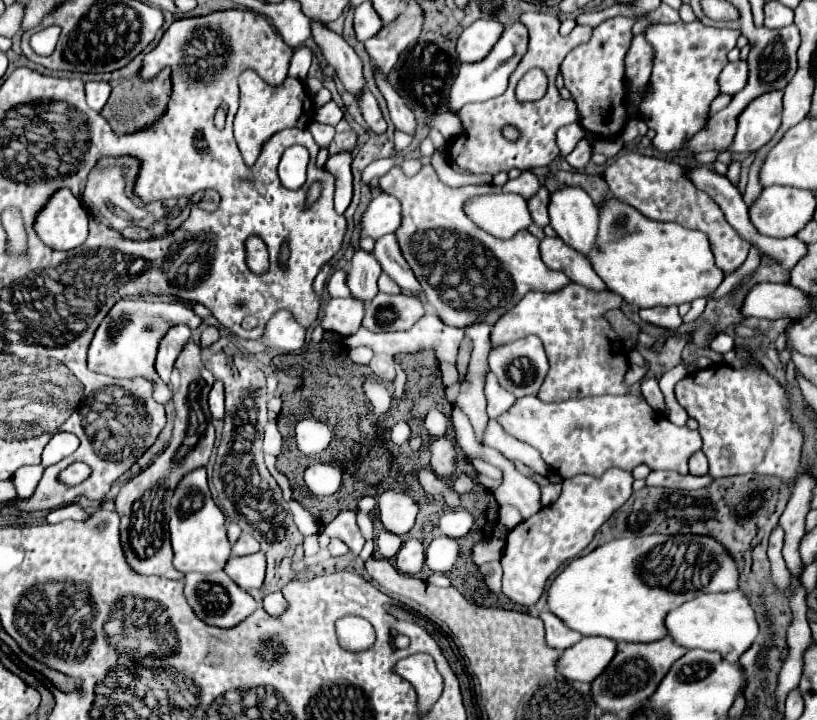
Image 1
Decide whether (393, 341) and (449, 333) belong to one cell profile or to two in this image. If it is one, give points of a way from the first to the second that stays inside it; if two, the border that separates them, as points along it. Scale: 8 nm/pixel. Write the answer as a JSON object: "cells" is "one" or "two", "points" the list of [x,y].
{"cells":"one","points":[[439,337]]}

